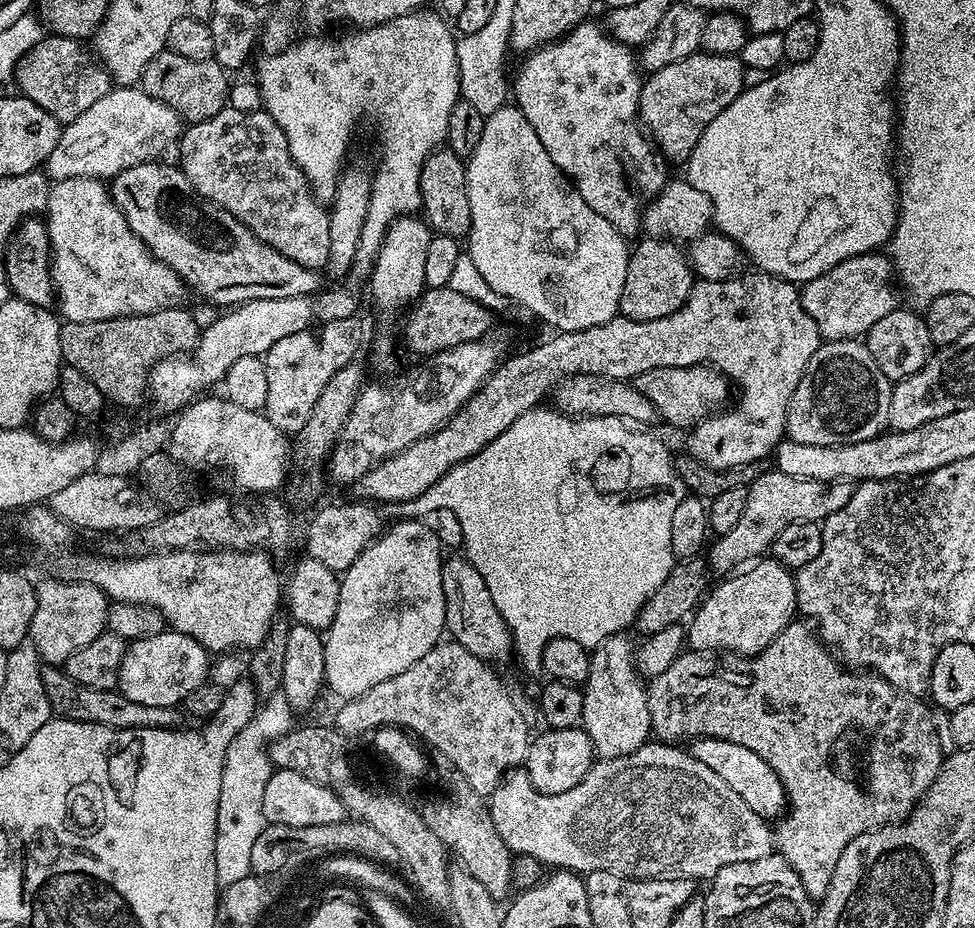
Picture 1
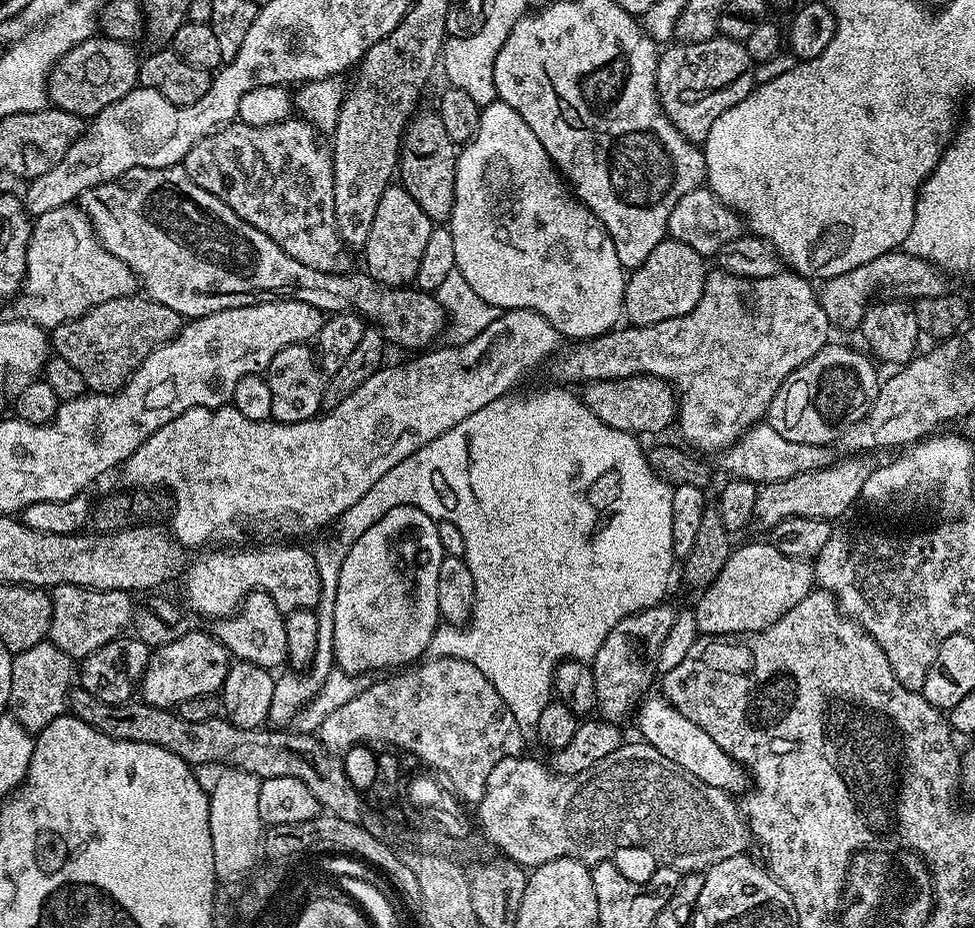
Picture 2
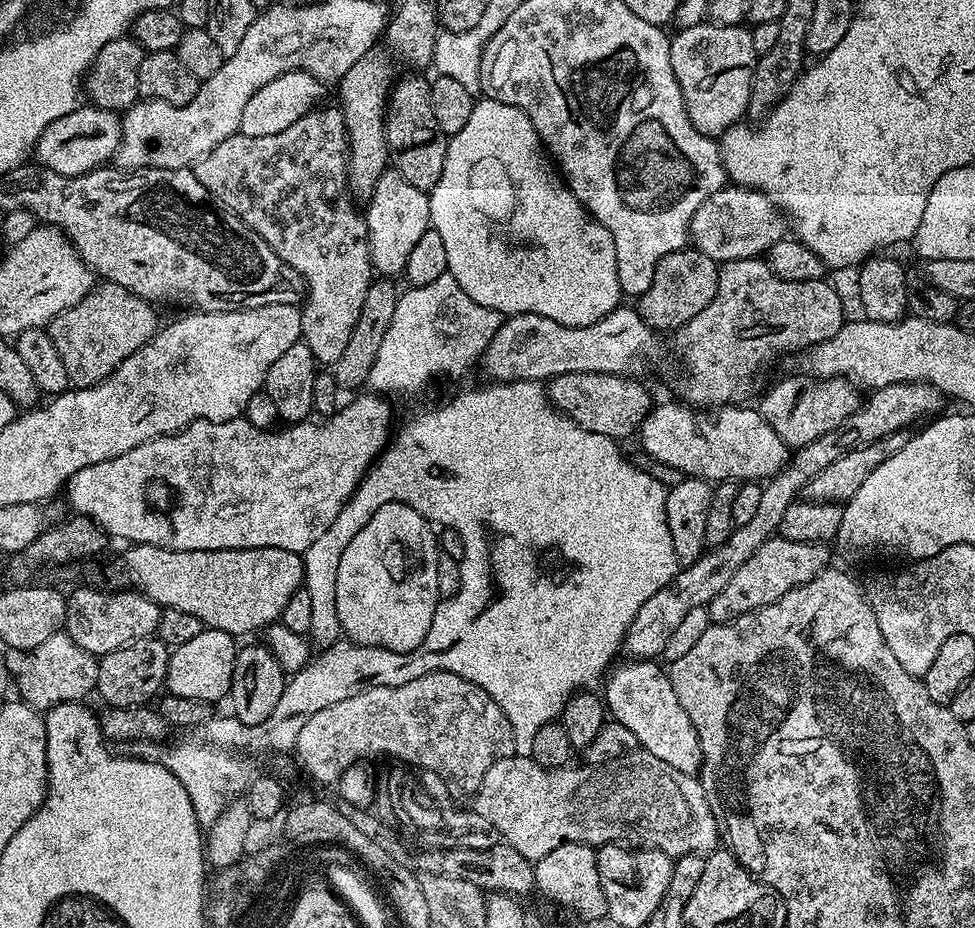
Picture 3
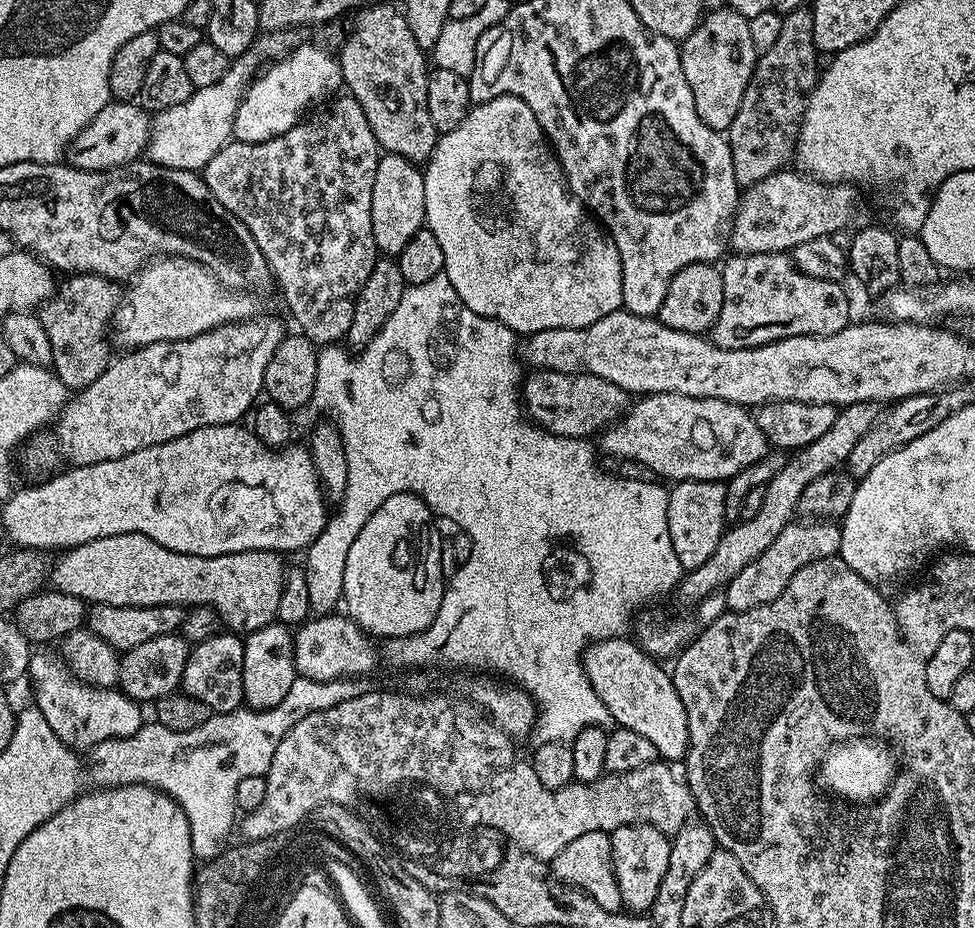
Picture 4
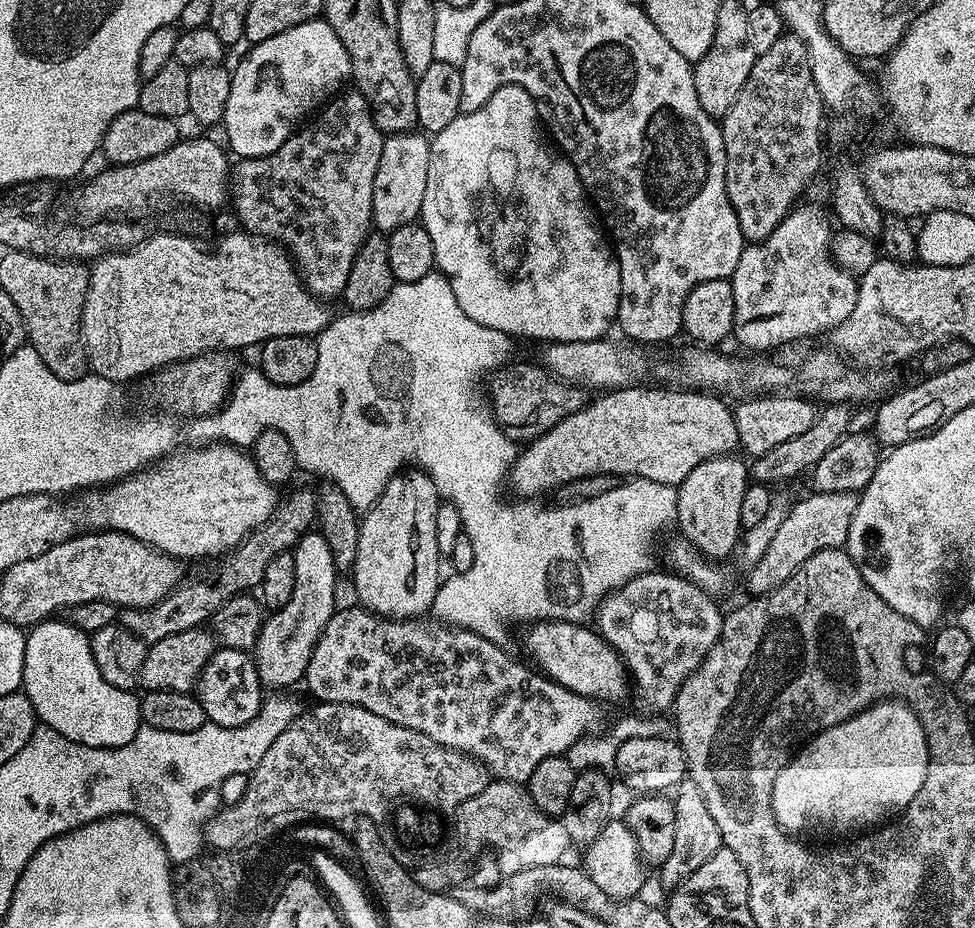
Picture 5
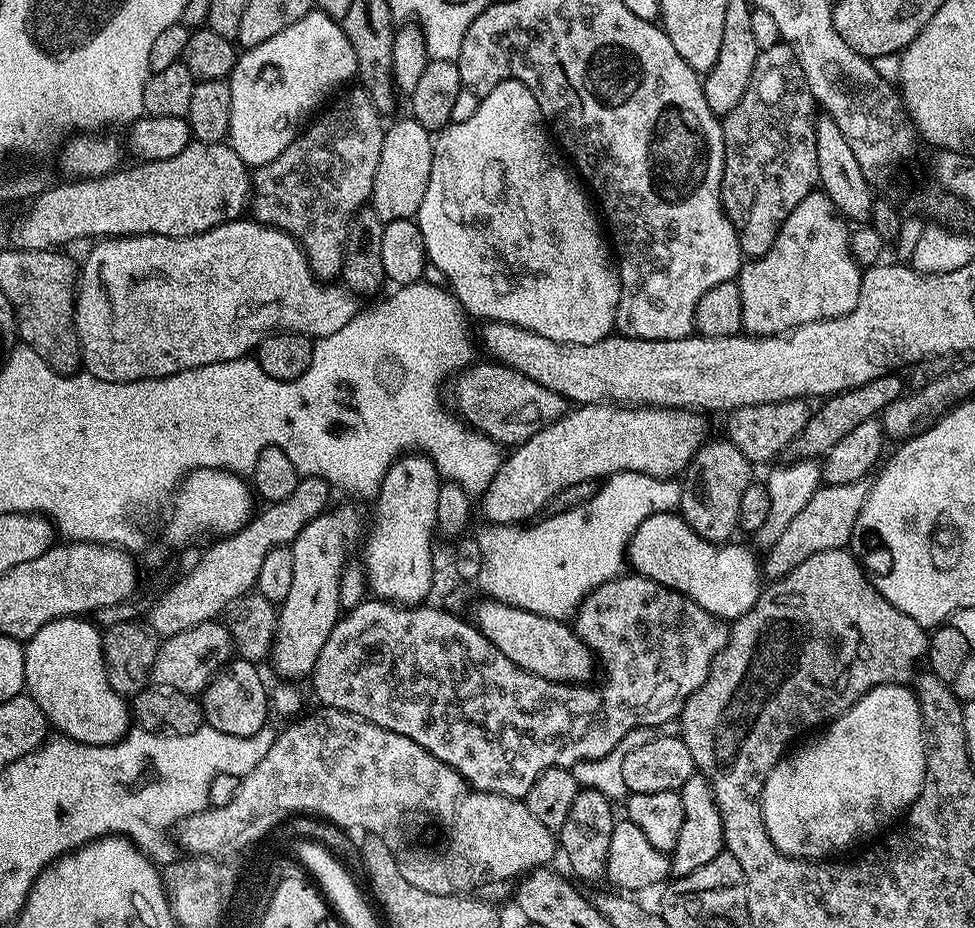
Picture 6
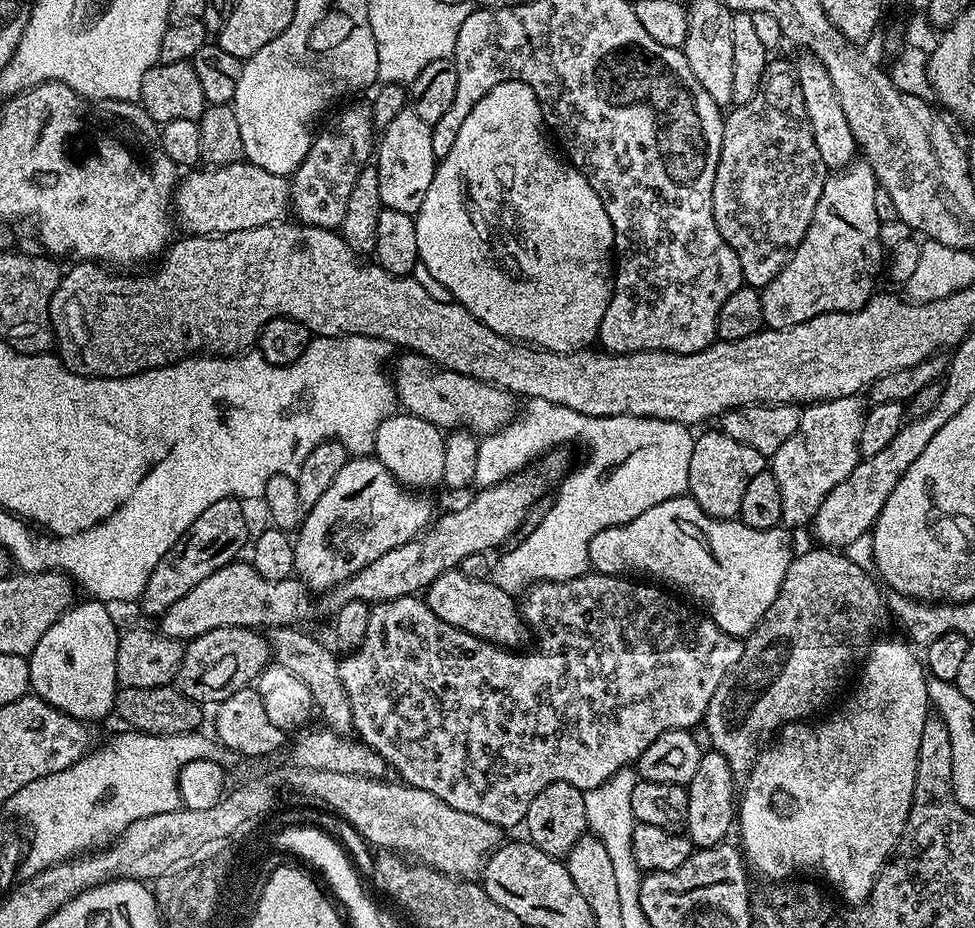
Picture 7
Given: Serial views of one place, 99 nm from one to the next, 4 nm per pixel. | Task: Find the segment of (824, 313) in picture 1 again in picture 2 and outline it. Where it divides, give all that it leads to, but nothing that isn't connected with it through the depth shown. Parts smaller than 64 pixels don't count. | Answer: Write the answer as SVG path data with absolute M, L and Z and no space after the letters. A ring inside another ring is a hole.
M893 250L882 254L882 258L874 258L874 262L866 262L866 266L858 266L858 270L844 269L842 274L823 281L819 285L818 295L822 310L826 310L826 318L833 329L856 330L859 329L869 304L877 299L876 292L889 292L889 297L915 302L922 296L938 298L949 295L953 288L948 280L951 280L949 273L941 270L937 264L903 250Z

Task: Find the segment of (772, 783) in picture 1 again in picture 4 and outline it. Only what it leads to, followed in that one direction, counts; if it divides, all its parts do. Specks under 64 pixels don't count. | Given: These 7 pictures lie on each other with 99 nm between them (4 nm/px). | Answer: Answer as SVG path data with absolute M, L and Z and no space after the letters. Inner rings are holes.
M632 638L589 644L582 659L586 678L590 686L594 686L594 694L598 694L606 710L610 710L613 721L621 728L634 730L634 734L642 734L642 738L654 745L657 757L668 762L683 761L688 754L686 710L682 698L678 698L678 690L674 690L669 669L642 651Z

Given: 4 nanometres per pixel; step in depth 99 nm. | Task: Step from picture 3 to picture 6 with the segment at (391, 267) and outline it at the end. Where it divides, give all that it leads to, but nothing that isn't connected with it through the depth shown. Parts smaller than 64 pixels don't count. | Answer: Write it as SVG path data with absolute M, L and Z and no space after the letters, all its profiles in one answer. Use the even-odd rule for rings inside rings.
M405 118L397 124L388 124L382 142L382 158L374 174L370 206L385 222L411 220L422 206L426 186L430 182L433 137L417 120Z

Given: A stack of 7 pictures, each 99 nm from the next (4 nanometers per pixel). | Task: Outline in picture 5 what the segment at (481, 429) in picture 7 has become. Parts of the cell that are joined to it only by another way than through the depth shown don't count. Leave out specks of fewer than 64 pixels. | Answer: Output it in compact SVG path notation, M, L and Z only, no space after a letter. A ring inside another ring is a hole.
M516 364L513 368L505 366L495 373L491 384L490 407L493 415L500 429L514 442L537 440L586 404L586 400L580 397L579 387L554 378L547 367L539 368L536 364Z

